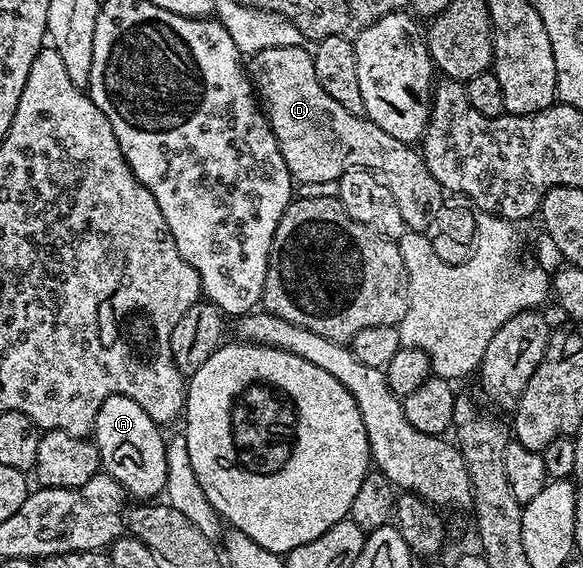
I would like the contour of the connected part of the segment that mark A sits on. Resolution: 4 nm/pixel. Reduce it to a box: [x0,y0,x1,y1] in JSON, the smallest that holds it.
[92,396,167,502]

